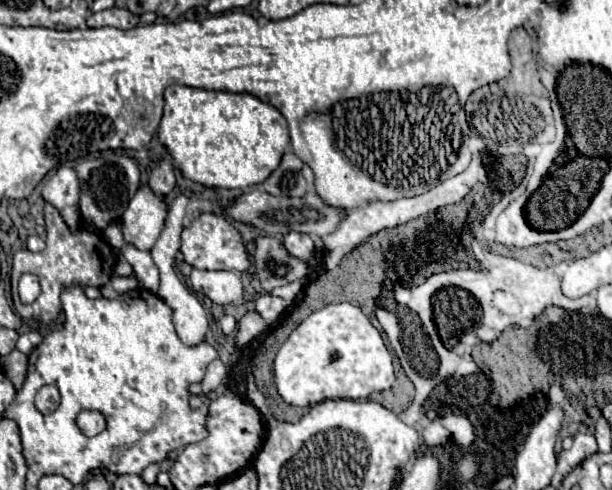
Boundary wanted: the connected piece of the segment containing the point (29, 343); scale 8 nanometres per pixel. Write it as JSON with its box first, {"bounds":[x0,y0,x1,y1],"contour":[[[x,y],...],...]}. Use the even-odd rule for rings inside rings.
{"bounds":[16,333,41,353],"contour":[[[25,333],[25,335],[20,335],[17,343],[16,349],[21,351],[21,353],[31,353],[31,349],[37,345],[37,341],[39,341],[41,337],[37,337],[37,335],[33,335],[33,333]]]}

